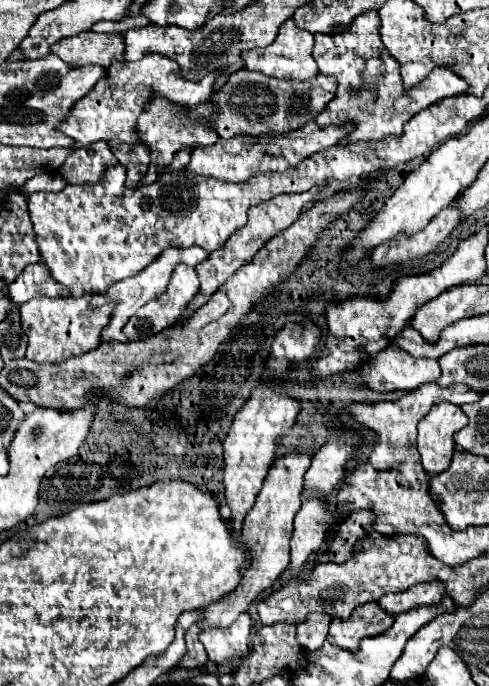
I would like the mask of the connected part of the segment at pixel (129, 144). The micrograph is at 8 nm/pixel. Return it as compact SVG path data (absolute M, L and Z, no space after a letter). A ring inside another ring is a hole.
M146 54L138 62L116 60L108 68L108 78L98 82L92 94L86 94L80 102L76 102L76 110L72 110L68 122L60 124L60 130L76 138L76 148L88 146L96 140L108 140L112 152L128 170L128 188L136 188L140 186L140 180L144 178L150 164L150 150L142 140L138 140L136 128L136 120L140 112L144 112L144 104L148 104L154 94L170 100L180 108L198 108L212 98L212 88L218 76L218 72L212 72L198 82L190 82L180 74L180 66L162 54ZM108 88L112 94L108 94Z

